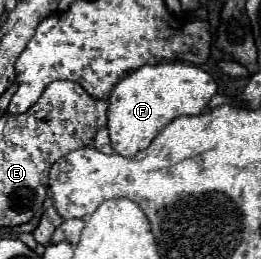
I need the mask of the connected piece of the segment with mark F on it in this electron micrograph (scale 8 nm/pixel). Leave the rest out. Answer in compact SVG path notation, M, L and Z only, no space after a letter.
M157 63L157 65L143 65L139 69L135 69L131 75L125 75L111 91L109 95L109 109L107 109L107 129L109 129L109 139L111 139L111 147L123 155L123 157L133 157L139 151L143 151L145 147L149 147L149 143L153 141L153 137L173 119L181 117L181 115L199 115L209 99L217 93L217 85L213 81L213 77L199 69L197 65L191 63Z

